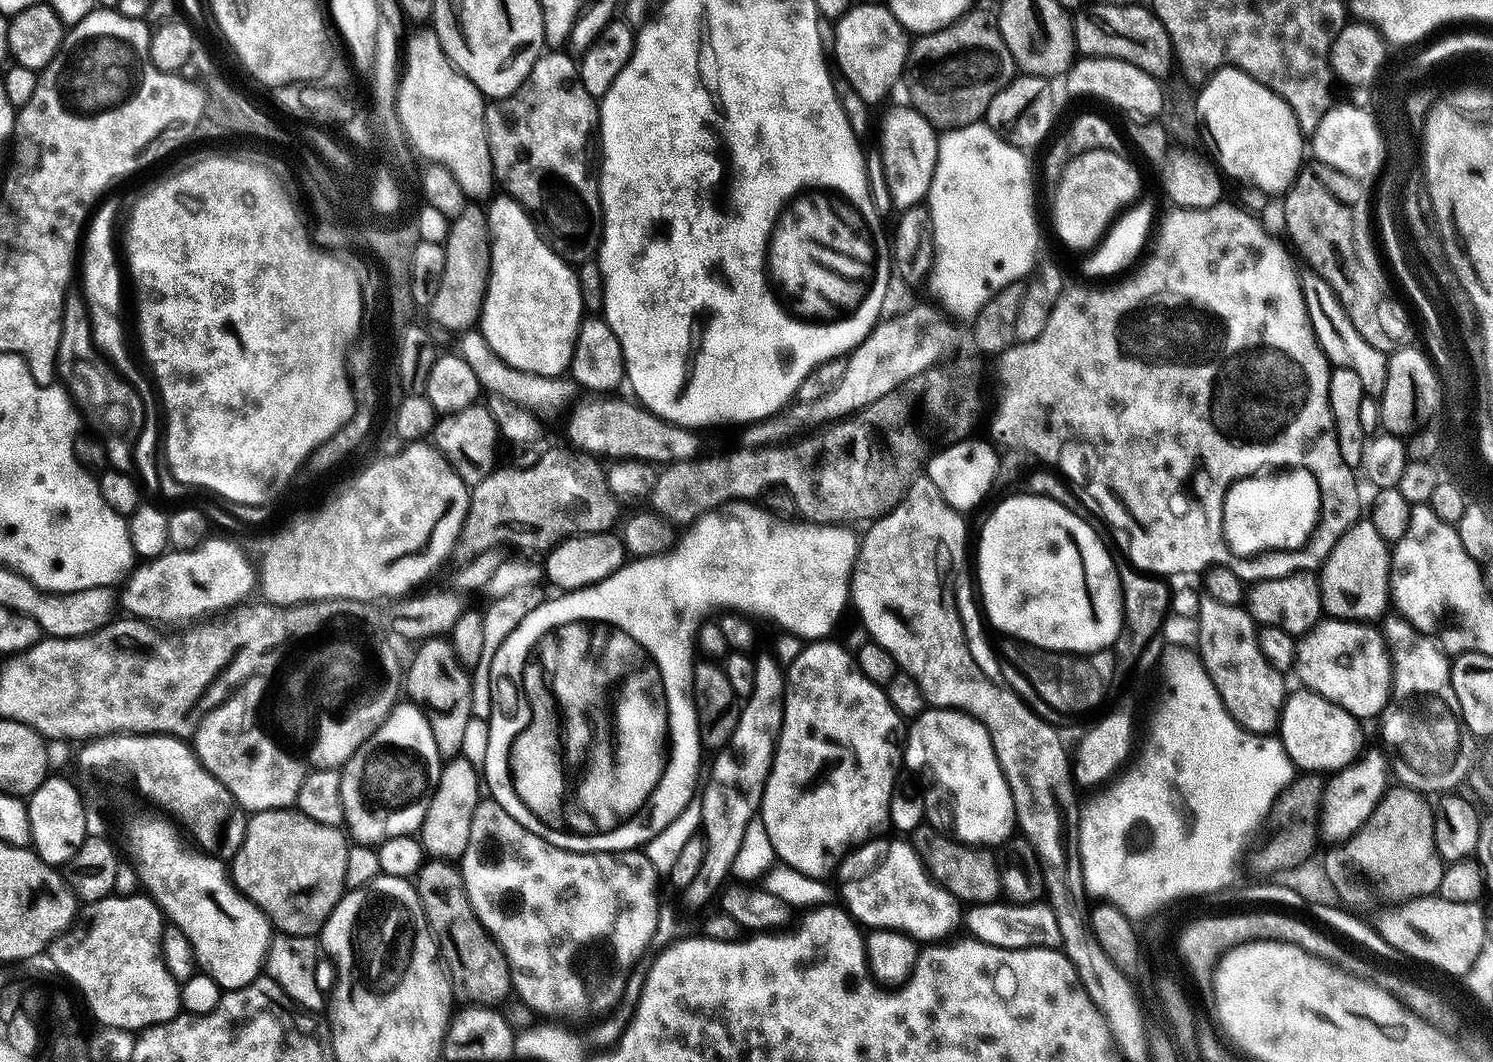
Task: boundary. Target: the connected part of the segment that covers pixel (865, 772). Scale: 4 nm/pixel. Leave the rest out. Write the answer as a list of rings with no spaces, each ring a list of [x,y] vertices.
[[[825,638],[815,642],[808,642],[803,645],[801,652],[794,658],[792,664],[786,668],[786,683],[784,686],[784,717],[780,734],[776,737],[776,753],[772,755],[772,769],[768,775],[768,781],[764,787],[764,797],[760,799],[760,810],[758,817],[765,824],[766,832],[769,834],[770,844],[775,852],[775,859],[783,862],[787,867],[798,870],[807,876],[817,878],[827,877],[827,872],[851,850],[855,844],[871,838],[875,832],[880,832],[889,827],[888,811],[890,810],[890,798],[892,791],[898,787],[896,780],[896,763],[899,765],[902,760],[902,748],[896,739],[902,736],[902,718],[890,706],[881,685],[870,682],[860,673],[856,665],[853,653],[847,652],[840,644],[835,644],[835,639]]]

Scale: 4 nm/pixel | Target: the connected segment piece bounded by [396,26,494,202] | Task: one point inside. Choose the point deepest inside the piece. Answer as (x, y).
(442, 113)

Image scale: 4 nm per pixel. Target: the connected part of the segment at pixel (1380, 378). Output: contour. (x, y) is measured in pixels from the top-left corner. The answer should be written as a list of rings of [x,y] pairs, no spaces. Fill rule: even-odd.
[[[1304,270],[1299,273],[1299,278],[1304,305],[1308,311],[1308,321],[1312,324],[1312,332],[1320,343],[1320,349],[1328,355],[1329,365],[1354,370],[1354,374],[1358,374],[1362,382],[1365,393],[1383,393],[1388,373],[1388,356],[1382,350],[1370,346],[1370,342],[1366,342],[1366,338],[1362,338],[1358,330],[1354,330],[1354,322],[1350,322],[1346,310],[1318,273]]]

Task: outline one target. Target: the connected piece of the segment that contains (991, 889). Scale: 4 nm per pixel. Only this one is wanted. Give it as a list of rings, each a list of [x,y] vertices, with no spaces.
[[[919,824],[910,833],[910,843],[920,861],[924,863],[925,870],[932,875],[932,879],[941,884],[951,896],[956,897],[957,901],[968,906],[999,901],[1002,896],[1002,864],[998,856],[992,853],[995,851],[984,846],[965,844],[951,835],[943,836],[938,829],[931,828],[930,824]]]

